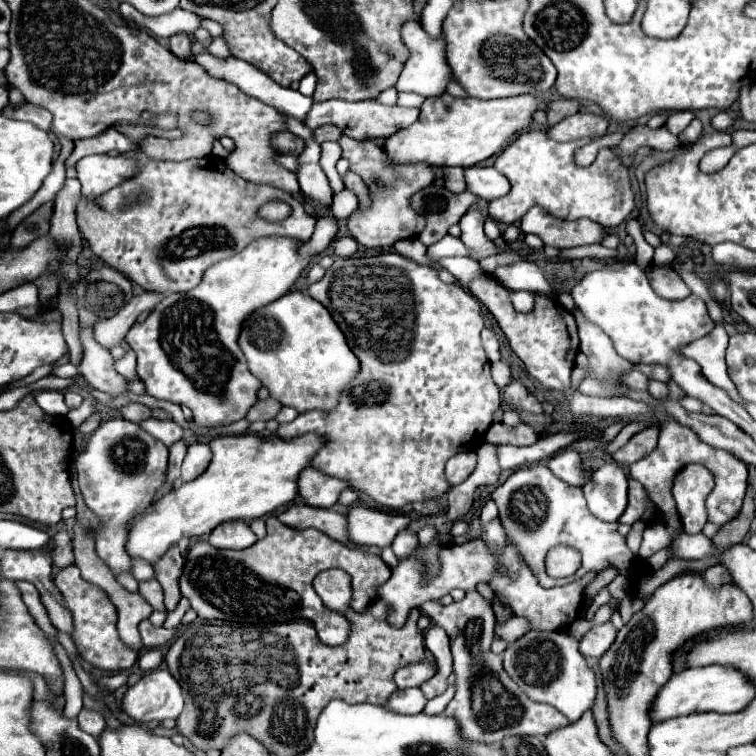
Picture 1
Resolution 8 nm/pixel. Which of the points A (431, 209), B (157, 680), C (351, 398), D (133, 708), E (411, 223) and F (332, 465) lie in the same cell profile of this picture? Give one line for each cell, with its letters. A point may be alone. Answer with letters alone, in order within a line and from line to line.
A
B D
C F
E

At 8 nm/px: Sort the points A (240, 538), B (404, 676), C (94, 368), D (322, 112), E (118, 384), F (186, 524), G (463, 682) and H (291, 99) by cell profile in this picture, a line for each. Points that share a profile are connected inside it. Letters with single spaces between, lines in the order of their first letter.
A
B
C E
D
F
G
H

